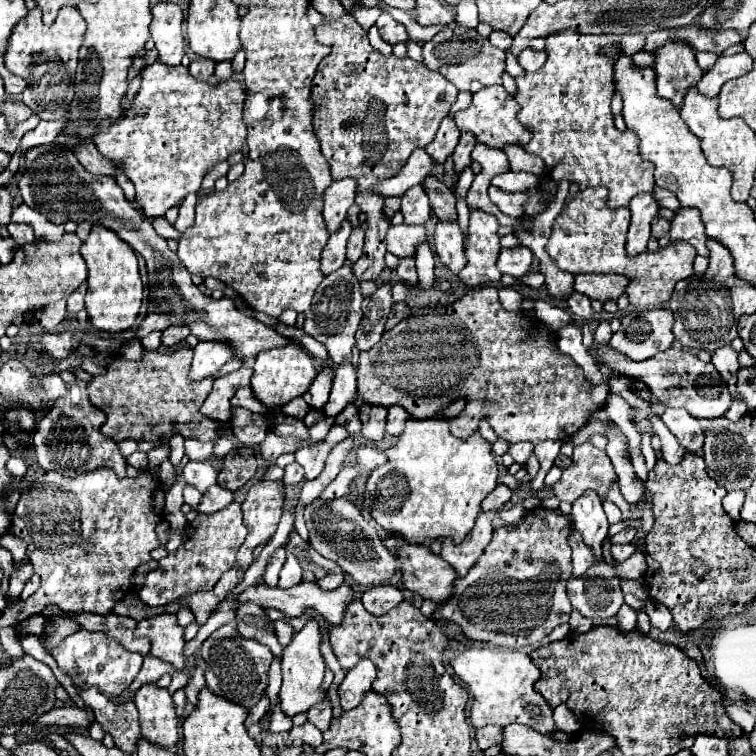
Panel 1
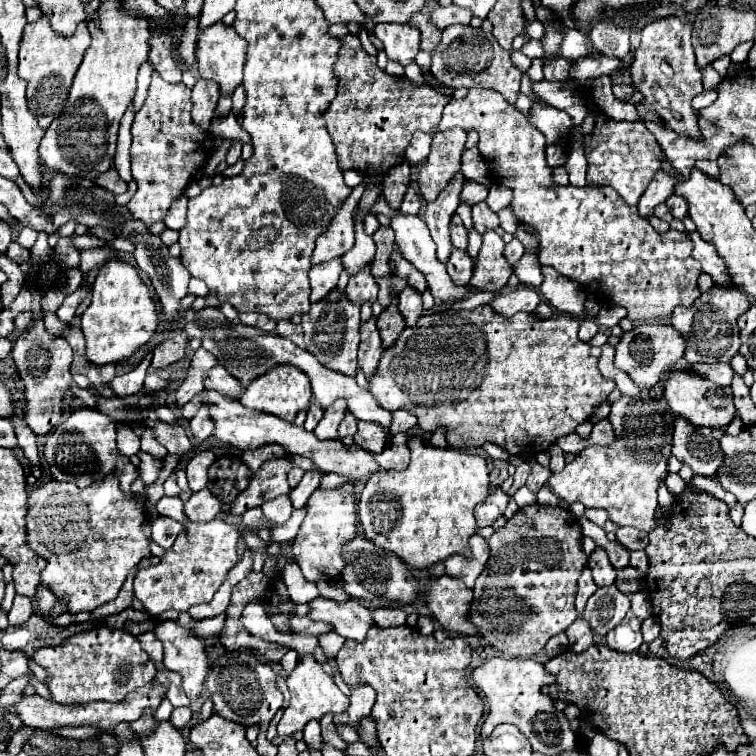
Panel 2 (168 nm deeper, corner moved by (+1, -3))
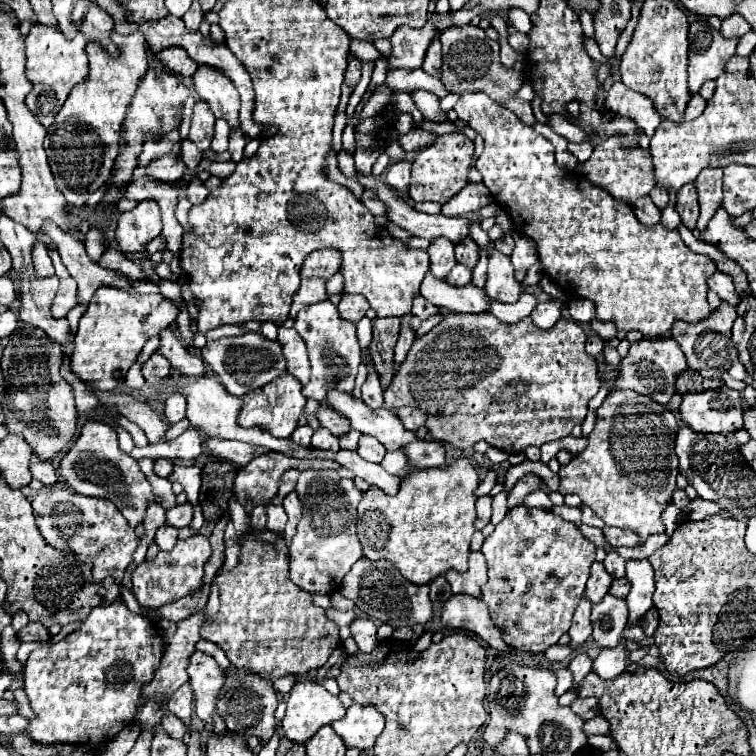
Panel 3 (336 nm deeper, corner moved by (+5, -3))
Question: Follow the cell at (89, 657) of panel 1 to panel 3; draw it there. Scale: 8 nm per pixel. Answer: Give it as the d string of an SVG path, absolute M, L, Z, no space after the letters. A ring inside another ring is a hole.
M114 601L112 605L102 605L102 607L96 607L88 619L80 625L80 629L76 629L74 633L66 635L62 641L54 643L54 645L40 645L36 651L30 653L26 665L24 665L24 681L26 681L26 691L28 691L28 699L30 699L30 707L34 711L34 719L28 723L26 727L26 733L32 741L36 743L44 743L44 745L50 745L50 743L70 743L70 745L102 745L102 743L108 743L116 733L122 731L122 727L126 727L128 723L134 721L136 717L136 711L140 707L140 701L142 701L142 687L148 685L152 679L154 679L154 671L158 669L160 665L160 659L162 659L162 653L164 653L164 639L160 635L154 635L154 633L160 633L160 629L146 617L146 615L134 615L128 611L126 603L124 601Z

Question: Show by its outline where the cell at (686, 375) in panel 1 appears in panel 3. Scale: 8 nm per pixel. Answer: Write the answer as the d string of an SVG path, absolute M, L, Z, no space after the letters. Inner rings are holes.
M730 387L688 393L680 405L682 421L696 433L734 433L742 429L742 395Z

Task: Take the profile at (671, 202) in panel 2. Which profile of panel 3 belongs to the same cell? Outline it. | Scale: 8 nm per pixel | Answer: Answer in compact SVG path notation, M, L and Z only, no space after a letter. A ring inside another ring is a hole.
M688 183L688 185L684 185L684 187L678 191L676 211L680 213L682 223L684 223L686 227L696 229L696 221L698 221L700 209L698 209L698 193L694 193L694 183Z

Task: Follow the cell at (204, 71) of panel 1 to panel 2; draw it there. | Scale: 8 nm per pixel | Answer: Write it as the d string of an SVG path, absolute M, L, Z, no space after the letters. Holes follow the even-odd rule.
M206 79L196 81L196 85L192 89L192 103L194 103L192 119L202 131L208 131L218 97L220 97L220 93L218 93L218 85L214 85L214 81L206 81Z

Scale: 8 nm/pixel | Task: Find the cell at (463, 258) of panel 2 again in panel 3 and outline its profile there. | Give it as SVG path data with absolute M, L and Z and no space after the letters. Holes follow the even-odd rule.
M454 265L454 269L450 271L450 277L446 277L446 281L450 283L450 285L454 285L454 287L464 287L464 285L468 285L470 283L470 279L472 279L472 271L470 269L466 269L464 265Z

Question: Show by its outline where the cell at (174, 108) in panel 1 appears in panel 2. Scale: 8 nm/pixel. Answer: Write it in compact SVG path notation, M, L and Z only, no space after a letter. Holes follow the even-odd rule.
M156 71L152 73L152 83L148 89L148 97L140 111L134 117L132 123L132 149L130 149L130 159L132 159L132 177L138 185L136 195L130 199L128 209L136 219L142 219L146 225L152 225L156 221L164 221L168 207L184 193L184 189L192 183L194 175L202 171L206 165L210 151L214 147L212 135L202 133L198 125L194 125L192 115L192 101L190 101L190 89L184 83L168 83L164 81Z

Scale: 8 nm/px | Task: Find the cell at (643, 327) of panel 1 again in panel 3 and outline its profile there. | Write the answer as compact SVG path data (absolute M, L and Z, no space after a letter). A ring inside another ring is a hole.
M644 337L642 341L630 345L628 357L622 359L622 375L616 383L618 383L618 389L632 389L636 393L652 397L654 401L660 401L666 407L666 403L670 403L672 397L654 397L654 395L658 395L658 393L674 395L676 393L676 377L686 369L688 369L688 365L686 365L684 353L680 351L680 345L674 339Z

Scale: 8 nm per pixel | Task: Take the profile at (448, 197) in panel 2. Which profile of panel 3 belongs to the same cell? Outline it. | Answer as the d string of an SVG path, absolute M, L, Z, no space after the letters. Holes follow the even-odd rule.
M444 237L432 241L430 249L428 249L428 255L430 255L430 271L436 279L446 279L450 269L456 265L456 259L454 259L454 245L450 241L446 241Z

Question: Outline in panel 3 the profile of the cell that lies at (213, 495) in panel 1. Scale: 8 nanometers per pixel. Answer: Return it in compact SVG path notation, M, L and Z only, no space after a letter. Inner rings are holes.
M186 503L186 505L176 505L172 509L166 511L166 525L172 525L176 529L180 527L188 527L188 523L192 521L192 505Z

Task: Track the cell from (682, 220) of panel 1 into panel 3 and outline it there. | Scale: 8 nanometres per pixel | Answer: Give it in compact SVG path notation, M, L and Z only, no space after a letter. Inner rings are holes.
M720 271L714 273L714 275L708 279L708 287L710 287L712 291L716 291L722 301L730 303L732 307L738 305L740 297L738 297L738 293L736 293L736 289L734 289L734 283L730 281L728 275L722 275Z

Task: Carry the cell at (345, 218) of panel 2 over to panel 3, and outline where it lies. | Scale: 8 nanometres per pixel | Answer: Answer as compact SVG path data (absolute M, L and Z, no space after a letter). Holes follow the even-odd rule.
M320 249L314 251L306 257L300 275L302 277L322 277L322 279L330 279L338 269L340 269L340 251L334 249Z

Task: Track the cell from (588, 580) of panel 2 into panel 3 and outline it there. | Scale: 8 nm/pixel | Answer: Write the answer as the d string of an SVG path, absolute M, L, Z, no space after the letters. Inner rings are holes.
M582 597L578 609L576 609L576 615L574 615L574 621L572 621L572 627L568 631L570 635L570 647L572 649L578 649L580 645L584 645L588 641L588 637L592 635L592 621L590 621L590 601L586 597Z

